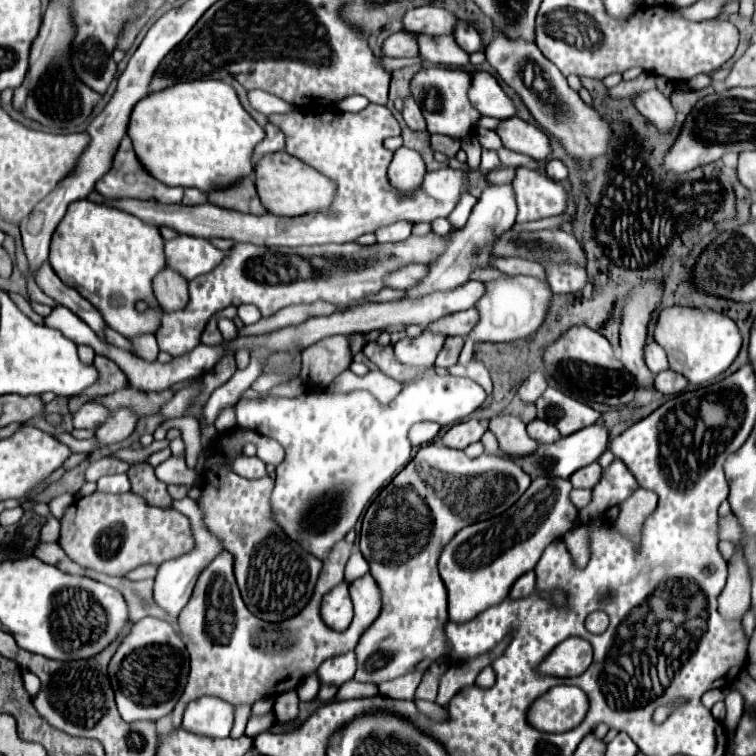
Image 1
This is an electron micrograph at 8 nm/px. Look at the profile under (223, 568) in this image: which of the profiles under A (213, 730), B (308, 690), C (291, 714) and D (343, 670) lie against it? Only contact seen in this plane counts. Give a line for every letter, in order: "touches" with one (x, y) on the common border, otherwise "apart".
A: touches (213, 695)
B: touches (303, 678)
C: touches (286, 691)
D: touches (333, 657)

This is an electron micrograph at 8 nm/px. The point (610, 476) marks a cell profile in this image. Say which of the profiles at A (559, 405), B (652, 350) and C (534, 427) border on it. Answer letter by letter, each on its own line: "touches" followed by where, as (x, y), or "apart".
A: apart
B: apart
C: apart

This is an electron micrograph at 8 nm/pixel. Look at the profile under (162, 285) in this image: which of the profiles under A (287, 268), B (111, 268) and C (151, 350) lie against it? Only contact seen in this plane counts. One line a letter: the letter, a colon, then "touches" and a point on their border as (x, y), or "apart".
A: touches (181, 308)
B: touches (152, 288)
C: apart

